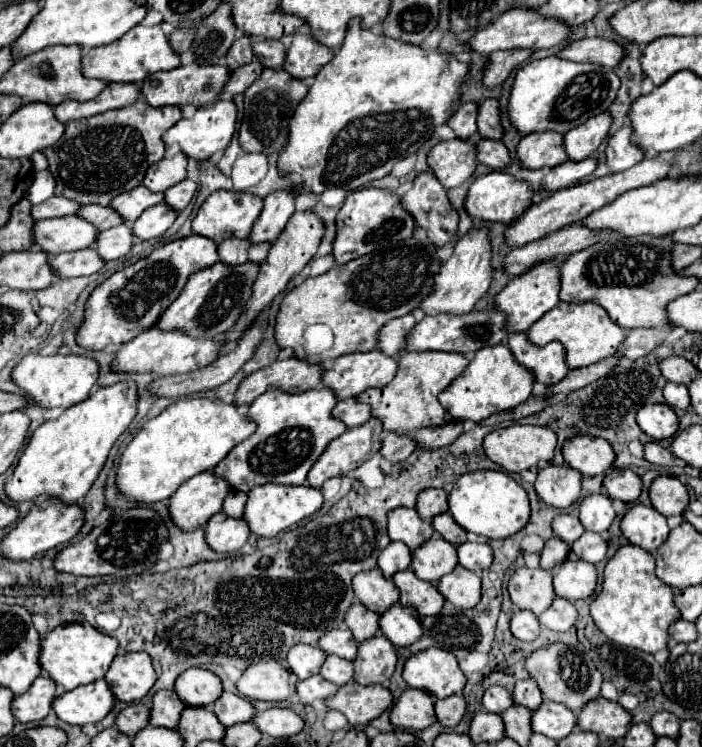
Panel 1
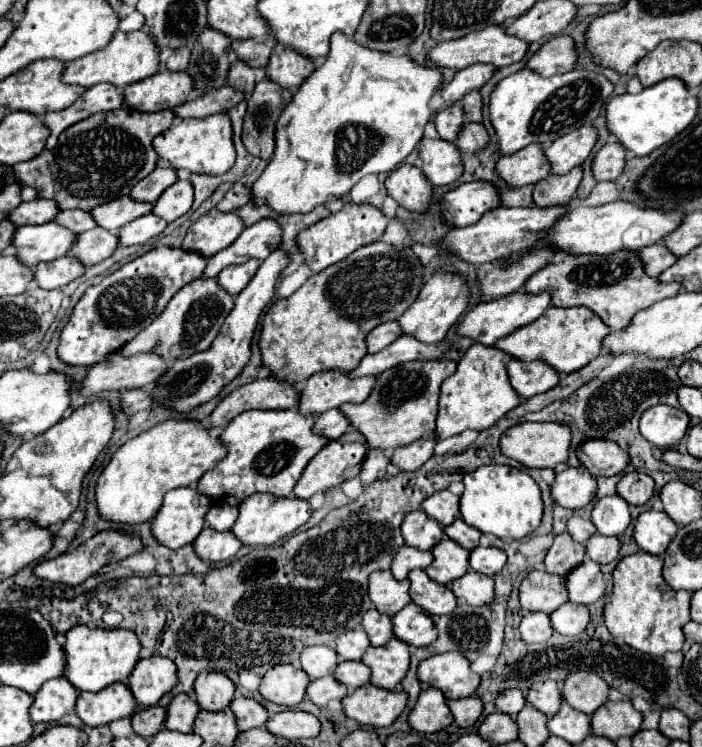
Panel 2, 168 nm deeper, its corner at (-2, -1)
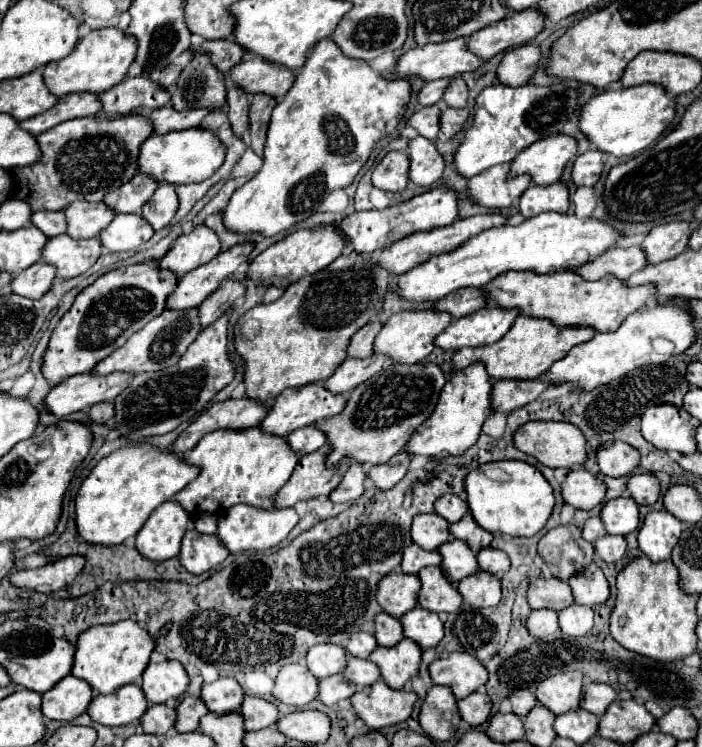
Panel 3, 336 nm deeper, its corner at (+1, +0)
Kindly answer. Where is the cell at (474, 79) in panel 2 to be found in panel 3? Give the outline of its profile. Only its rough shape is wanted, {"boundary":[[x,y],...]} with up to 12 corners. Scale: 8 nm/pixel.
{"boundary":[[432,80],[418,92],[420,106],[432,106],[442,98],[446,80]]}

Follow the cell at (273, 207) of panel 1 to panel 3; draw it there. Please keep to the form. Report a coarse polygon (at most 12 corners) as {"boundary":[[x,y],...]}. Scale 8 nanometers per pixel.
{"boundary":[[238,244],[188,272],[166,308],[198,308],[248,262],[254,244]]}

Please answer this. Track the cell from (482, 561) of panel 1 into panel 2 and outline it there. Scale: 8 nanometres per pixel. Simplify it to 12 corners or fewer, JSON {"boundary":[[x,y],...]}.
{"boundary":[[475,547],[469,567],[483,575],[499,573],[507,555],[497,547]]}

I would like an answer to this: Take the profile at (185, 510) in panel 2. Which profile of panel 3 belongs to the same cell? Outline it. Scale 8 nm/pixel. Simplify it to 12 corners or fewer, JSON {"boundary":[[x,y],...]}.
{"boundary":[[176,502],[158,506],[136,550],[152,562],[176,558],[190,514]]}

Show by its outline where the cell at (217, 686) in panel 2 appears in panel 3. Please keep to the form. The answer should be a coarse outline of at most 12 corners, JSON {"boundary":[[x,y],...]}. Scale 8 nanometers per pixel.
{"boundary":[[234,678],[202,686],[210,712],[238,712],[244,692]]}

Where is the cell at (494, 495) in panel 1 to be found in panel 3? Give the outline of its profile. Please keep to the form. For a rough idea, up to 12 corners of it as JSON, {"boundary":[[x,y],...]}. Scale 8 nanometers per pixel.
{"boundary":[[522,460],[466,476],[484,530],[540,532],[556,504],[542,472]]}

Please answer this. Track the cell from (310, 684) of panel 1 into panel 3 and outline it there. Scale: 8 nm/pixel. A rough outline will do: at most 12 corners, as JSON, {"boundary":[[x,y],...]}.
{"boundary":[[344,674],[320,680],[320,696],[326,706],[350,698],[356,684]]}

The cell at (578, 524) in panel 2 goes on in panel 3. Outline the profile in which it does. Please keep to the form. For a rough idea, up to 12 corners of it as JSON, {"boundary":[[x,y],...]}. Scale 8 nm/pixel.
{"boundary":[[590,518],[582,528],[588,542],[596,542],[606,534],[600,518]]}

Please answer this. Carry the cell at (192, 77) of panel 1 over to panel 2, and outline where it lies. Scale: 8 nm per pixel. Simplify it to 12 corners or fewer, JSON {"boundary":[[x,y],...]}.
{"boundary":[[163,71],[125,87],[137,111],[173,109],[195,83],[185,71]]}

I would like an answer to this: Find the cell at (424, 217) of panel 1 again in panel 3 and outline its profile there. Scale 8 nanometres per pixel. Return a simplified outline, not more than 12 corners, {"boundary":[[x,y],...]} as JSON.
{"boundary":[[388,152],[372,172],[384,192],[408,186],[408,156]]}

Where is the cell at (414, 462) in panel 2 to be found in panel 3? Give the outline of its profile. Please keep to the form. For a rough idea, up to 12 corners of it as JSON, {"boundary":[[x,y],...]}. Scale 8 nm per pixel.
{"boundary":[[396,454],[388,464],[368,468],[366,476],[378,490],[404,478],[410,456]]}

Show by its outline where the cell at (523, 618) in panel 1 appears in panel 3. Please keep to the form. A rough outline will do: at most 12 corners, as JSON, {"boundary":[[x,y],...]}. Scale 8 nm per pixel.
{"boundary":[[532,610],[526,628],[544,638],[558,630],[558,614]]}

